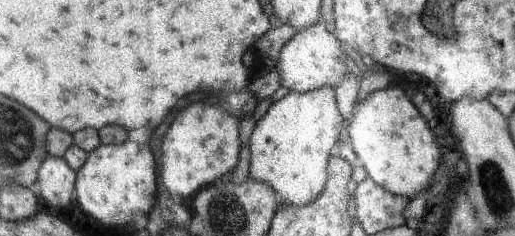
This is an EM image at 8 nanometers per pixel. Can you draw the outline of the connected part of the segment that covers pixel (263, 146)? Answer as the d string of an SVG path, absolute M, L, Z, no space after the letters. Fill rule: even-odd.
M320 88L310 93L290 91L256 121L248 146L249 177L268 184L276 192L281 206L308 206L325 188L327 165L334 155L342 122L344 119L338 112L332 88Z

